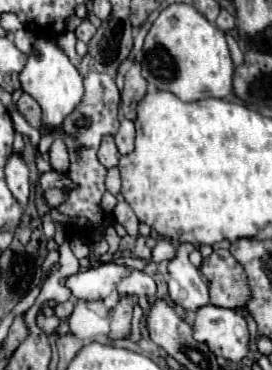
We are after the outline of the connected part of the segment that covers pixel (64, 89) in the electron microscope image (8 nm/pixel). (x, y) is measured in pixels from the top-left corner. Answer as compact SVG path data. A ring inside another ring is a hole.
M38 39L36 41L36 51L34 55L28 57L26 67L20 73L20 83L24 93L32 95L38 105L42 107L42 123L48 129L60 129L64 119L74 111L74 107L80 103L84 95L82 87L82 77L78 69L70 63L66 53L50 39Z

